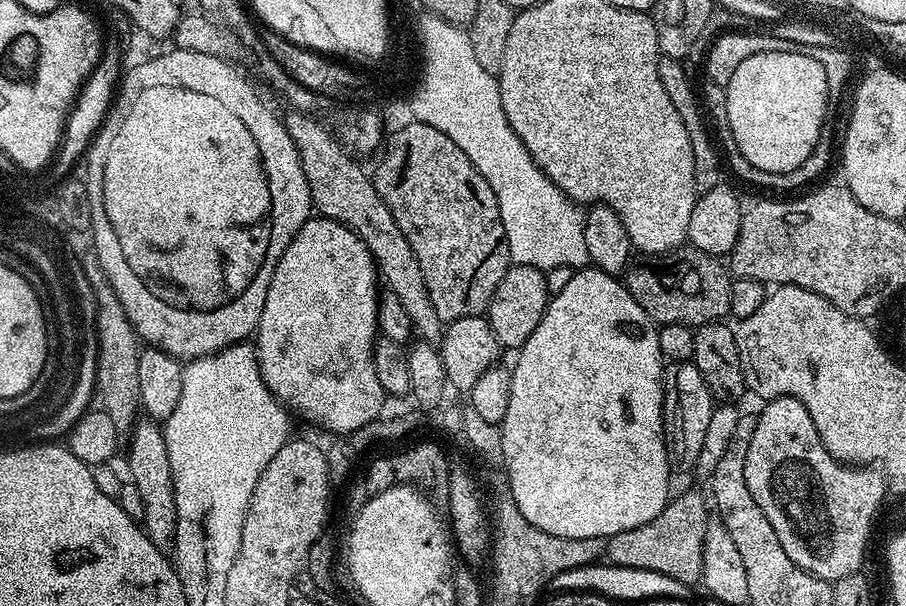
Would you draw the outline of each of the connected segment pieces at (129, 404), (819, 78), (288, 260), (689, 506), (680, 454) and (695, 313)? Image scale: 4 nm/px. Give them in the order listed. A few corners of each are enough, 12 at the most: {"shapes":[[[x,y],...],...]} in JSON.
{"shapes":[[[94,254],[94,390],[124,436],[140,412],[140,339]],[[790,51],[734,70],[723,110],[748,162],[788,172],[826,127],[826,70]],[[316,214],[254,333],[264,385],[325,433],[378,396],[376,261]],[[673,495],[608,537],[607,563],[699,585],[710,504]],[[695,362],[664,374],[664,441],[691,473],[714,401]],[[691,246],[623,273],[657,326],[723,321],[733,277]]]}

